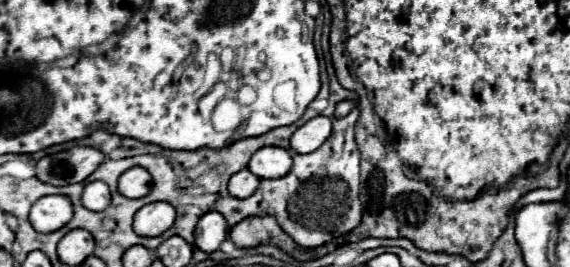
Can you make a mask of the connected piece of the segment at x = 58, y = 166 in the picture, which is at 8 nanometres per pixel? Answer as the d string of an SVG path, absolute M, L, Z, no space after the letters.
M74 147L48 155L36 163L36 179L50 185L70 185L84 181L100 163L104 155L94 147Z

